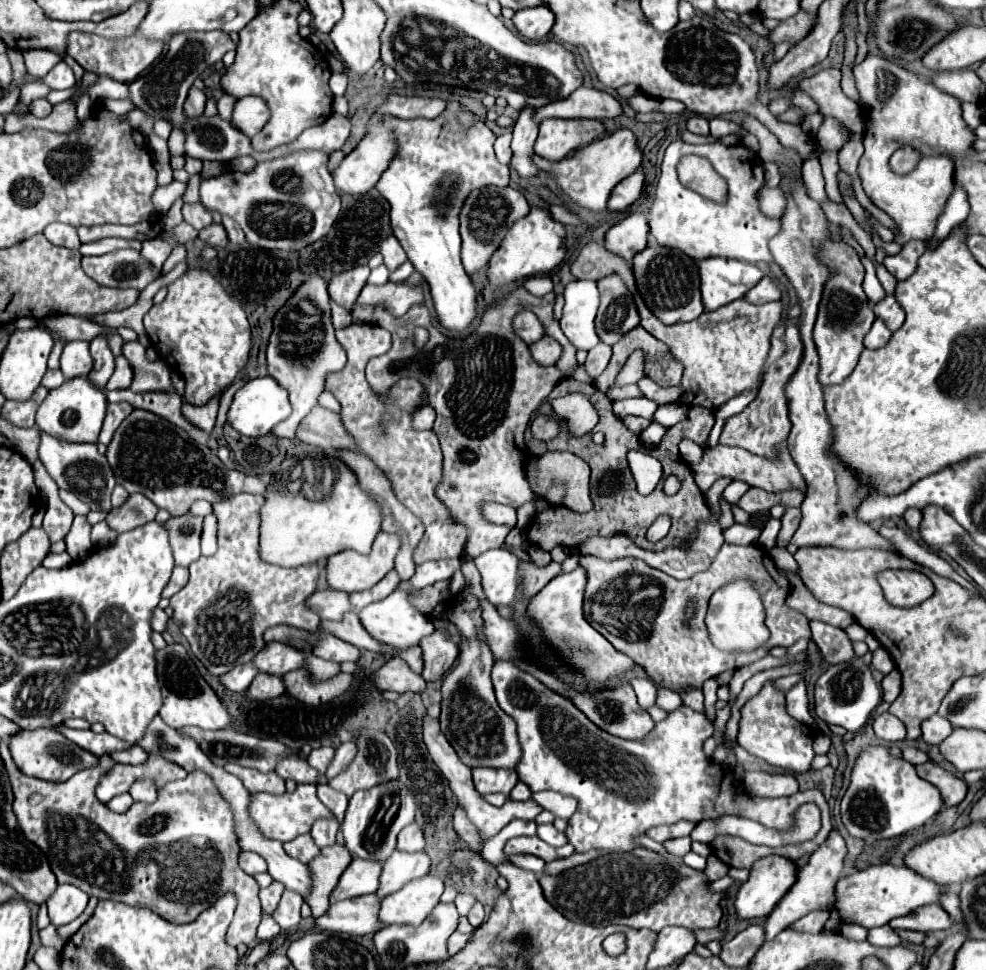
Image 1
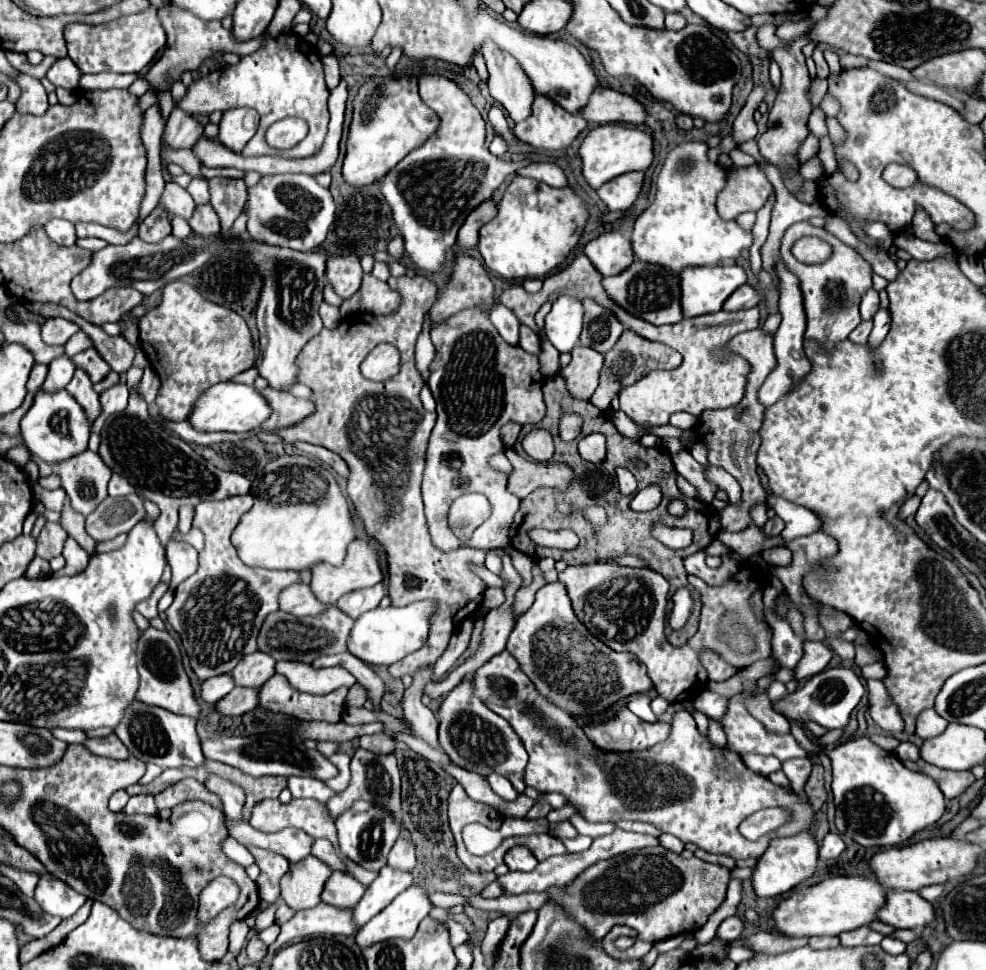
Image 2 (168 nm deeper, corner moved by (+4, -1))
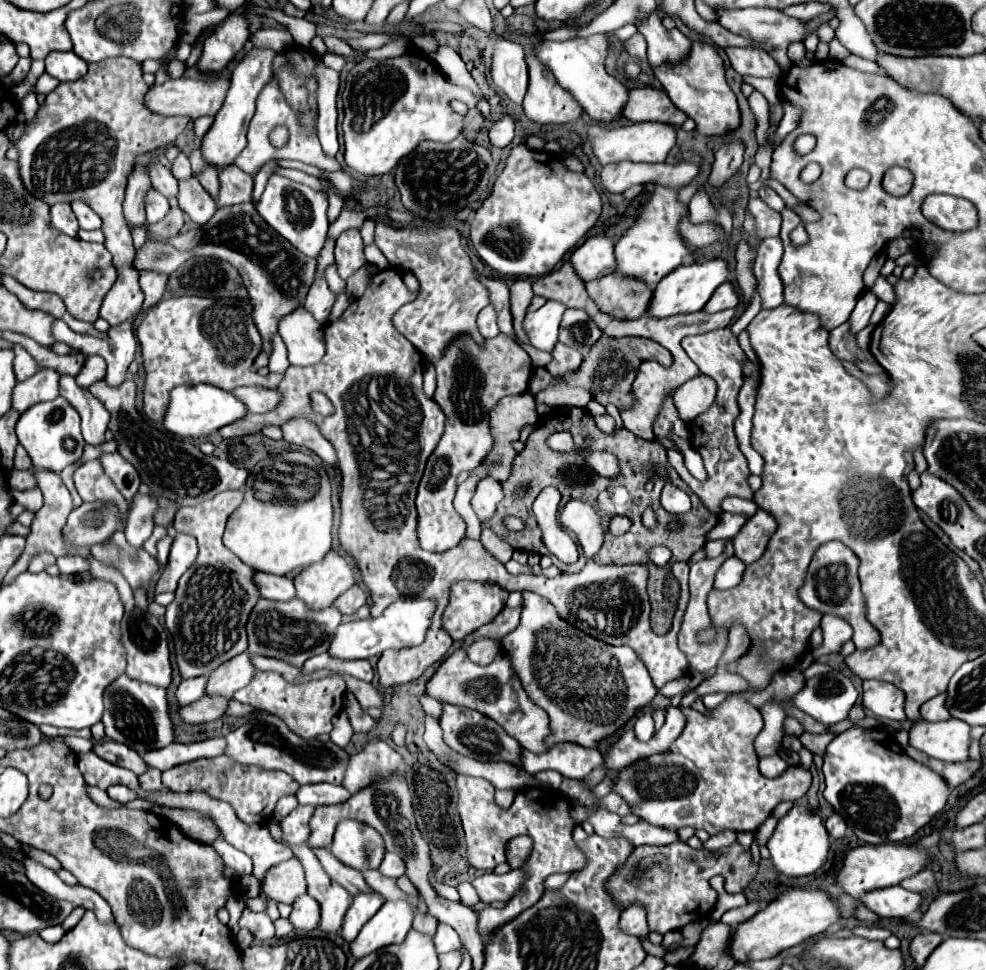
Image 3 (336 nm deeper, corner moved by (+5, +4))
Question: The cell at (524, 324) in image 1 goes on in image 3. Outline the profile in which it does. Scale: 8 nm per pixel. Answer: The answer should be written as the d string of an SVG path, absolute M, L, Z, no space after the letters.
M483 308L477 316L477 328L479 328L479 334L483 338L493 338L499 334L499 328L497 328L497 322L495 322L495 312L493 308Z

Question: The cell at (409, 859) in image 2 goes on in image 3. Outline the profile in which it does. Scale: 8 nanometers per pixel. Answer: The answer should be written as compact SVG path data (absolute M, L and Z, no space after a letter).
M387 852L381 866L379 866L379 872L389 878L399 878L401 874L405 874L405 864L401 864L401 858L397 854Z

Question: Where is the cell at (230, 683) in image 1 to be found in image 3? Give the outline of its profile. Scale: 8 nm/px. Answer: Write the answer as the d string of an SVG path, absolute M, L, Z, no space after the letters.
M189 678L189 680L181 680L181 684L175 690L175 698L179 706L187 706L195 700L199 700L201 696L205 696L205 684L207 678Z

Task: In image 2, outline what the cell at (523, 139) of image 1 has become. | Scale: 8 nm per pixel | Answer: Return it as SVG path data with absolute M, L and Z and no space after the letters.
M486 43L482 53L490 73L490 95L508 111L516 123L528 119L532 115L534 91L530 89L530 81L526 81L522 67L518 67L518 63L508 53L502 53L496 45Z

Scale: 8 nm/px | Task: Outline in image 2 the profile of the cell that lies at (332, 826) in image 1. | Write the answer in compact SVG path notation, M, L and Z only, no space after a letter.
M316 839L314 845L312 845L312 855L316 855L322 861L326 861L326 865L330 865L334 871L336 869L344 871L344 865L342 865L340 857L336 855L336 851L332 849L332 843L328 839Z

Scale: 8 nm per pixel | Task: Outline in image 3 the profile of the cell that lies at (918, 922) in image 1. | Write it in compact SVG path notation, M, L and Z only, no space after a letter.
M889 886L863 894L861 902L881 918L907 918L919 908L921 894L901 886Z

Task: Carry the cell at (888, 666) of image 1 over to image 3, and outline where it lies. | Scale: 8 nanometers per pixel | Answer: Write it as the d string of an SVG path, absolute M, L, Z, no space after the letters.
M863 680L863 706L875 716L905 720L903 700L905 696L895 684L881 680Z

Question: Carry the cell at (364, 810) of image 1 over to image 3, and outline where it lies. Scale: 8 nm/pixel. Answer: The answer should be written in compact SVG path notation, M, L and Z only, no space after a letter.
M345 820L337 826L329 850L345 866L365 872L379 868L385 854L385 844L375 828L357 824L357 820Z

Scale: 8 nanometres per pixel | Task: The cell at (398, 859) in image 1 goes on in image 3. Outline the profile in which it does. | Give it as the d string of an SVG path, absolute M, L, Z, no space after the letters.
M361 894L361 896L355 896L349 910L347 910L347 916L343 920L343 928L341 928L341 936L347 940L347 942L353 942L357 938L357 934L361 932L363 924L369 922L375 912L381 908L385 900L379 896L379 894Z

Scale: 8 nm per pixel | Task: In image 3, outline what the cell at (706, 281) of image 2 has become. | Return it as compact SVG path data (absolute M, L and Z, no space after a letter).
M707 260L703 264L689 264L689 266L677 266L673 272L669 272L669 276L665 276L655 292L653 298L649 302L647 314L653 318L667 318L667 316L675 316L675 314L691 314L691 312L699 312L707 300L711 298L711 294L715 292L717 286L721 286L727 280L727 262L725 260Z

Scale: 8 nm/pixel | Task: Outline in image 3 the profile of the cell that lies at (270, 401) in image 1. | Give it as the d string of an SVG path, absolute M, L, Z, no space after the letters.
M211 384L177 386L169 392L169 406L165 410L163 426L181 438L207 438L215 434L219 428L239 420L245 414L247 414L245 404L241 404L233 394L221 388L215 388Z

